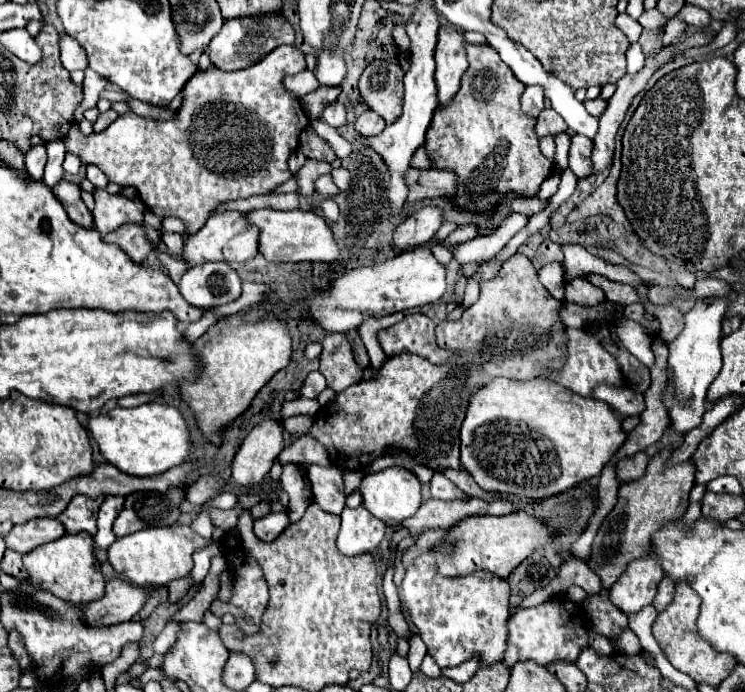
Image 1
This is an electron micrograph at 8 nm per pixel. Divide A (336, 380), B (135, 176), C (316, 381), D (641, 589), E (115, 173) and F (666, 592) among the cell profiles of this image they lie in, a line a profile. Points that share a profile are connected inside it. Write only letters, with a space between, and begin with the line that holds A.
A
B E
C
D
F

